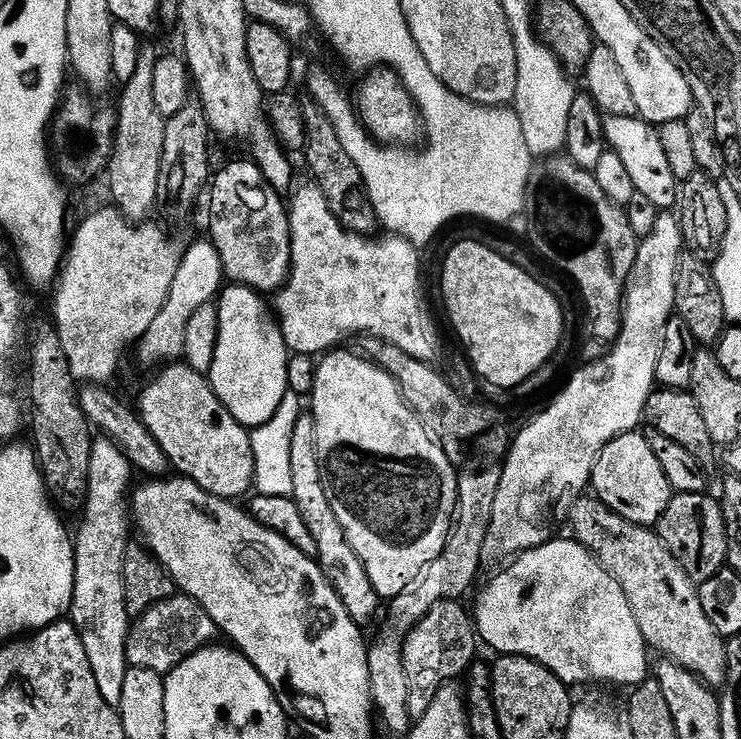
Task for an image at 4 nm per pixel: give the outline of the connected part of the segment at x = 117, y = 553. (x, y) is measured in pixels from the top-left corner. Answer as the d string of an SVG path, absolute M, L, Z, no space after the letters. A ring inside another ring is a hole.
M104 434L97 435L90 450L88 487L82 497L84 517L72 541L74 586L70 619L82 638L86 658L90 658L94 682L98 682L98 690L102 690L102 698L113 706L118 702L118 694L122 694L122 677L130 667L124 657L130 613L124 597L122 562L130 546L128 479L132 474L134 467L119 445Z

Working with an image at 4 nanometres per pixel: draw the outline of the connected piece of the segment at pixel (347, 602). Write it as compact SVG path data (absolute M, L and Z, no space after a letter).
M301 410L298 414L290 438L290 490L292 491L291 498L294 506L298 506L298 514L302 514L302 522L310 529L310 538L314 538L314 550L316 551L314 559L319 564L322 574L338 594L342 606L346 606L352 621L361 626L367 625L366 622L375 614L376 607L379 604L381 607L382 597L374 590L370 578L366 578L366 566L362 566L358 554L354 554L354 546L350 546L350 542L346 542L346 530L342 530L342 522L338 522L338 517L334 515L334 510L326 498L326 490L322 486L322 474L316 453L316 443L314 442L314 418L311 411L308 410Z

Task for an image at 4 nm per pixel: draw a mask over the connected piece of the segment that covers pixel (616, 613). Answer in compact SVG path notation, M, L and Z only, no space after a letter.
M549 538L536 548L527 548L527 550L521 552L511 563L504 566L509 566L509 568L501 567L499 569L501 572L481 590L481 610L484 612L492 612L497 608L497 610L500 611L500 620L477 619L474 627L478 633L479 639L483 641L483 643L485 640L485 642L493 648L493 653L528 656L530 659L538 661L540 664L547 664L549 670L551 670L559 680L563 680L564 683L569 686L580 684L583 680L609 680L612 684L628 684L627 686L641 684L650 672L650 664L648 668L650 649L642 638L642 630L638 630L638 622L634 622L634 610L630 610L630 602L626 602L626 594L622 594L622 586L618 586L616 579L611 576L609 572L596 561L595 556L593 556L588 549L579 544L575 538L567 538L568 540L556 539L557 538Z

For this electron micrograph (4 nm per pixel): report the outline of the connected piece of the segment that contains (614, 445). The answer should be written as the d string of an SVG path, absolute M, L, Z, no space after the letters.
M636 430L615 436L602 448L592 467L590 486L597 499L620 517L644 527L655 525L673 494L658 458L647 445L643 433Z

